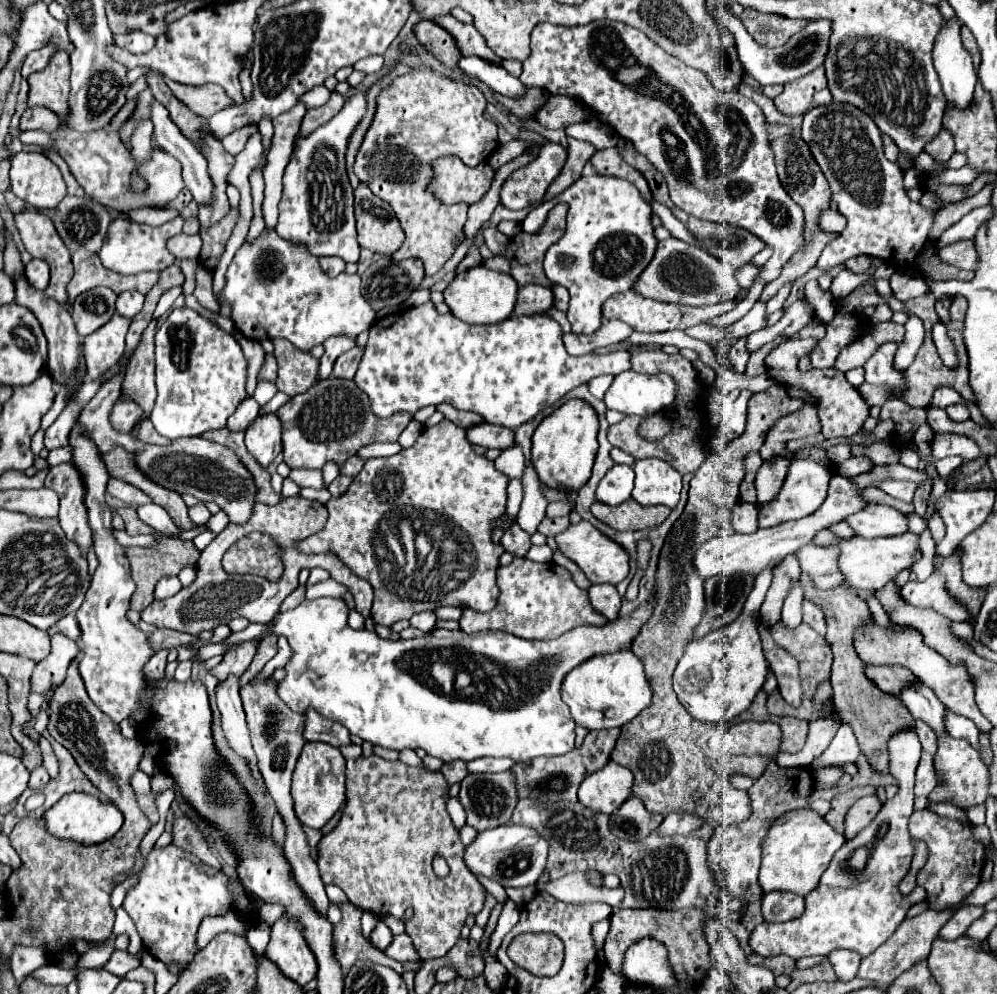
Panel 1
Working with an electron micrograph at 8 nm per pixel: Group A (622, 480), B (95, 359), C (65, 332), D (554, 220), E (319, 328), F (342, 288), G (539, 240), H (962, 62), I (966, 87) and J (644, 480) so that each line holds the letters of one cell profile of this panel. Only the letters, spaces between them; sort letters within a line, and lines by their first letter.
A
B
C
D G
E F
H I
J

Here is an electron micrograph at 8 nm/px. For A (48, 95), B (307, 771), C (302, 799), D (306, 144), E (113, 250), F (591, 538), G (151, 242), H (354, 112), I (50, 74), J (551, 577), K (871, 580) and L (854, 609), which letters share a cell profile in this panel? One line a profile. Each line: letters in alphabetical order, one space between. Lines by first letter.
A I
B C
D H
E G
F
J
K
L

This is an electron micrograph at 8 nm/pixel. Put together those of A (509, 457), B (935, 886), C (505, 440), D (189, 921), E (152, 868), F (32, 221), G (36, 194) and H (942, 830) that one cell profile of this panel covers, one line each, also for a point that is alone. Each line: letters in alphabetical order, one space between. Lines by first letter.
A
B H
C
D E
F
G

